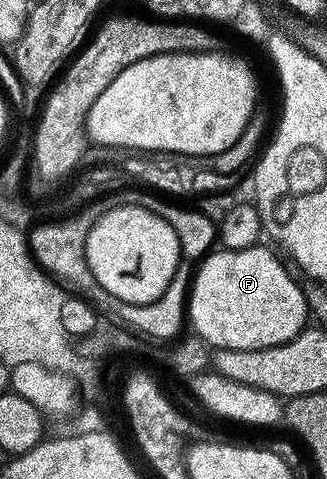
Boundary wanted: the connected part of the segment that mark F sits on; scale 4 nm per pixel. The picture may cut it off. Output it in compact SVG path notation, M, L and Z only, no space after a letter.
M259 244L243 250L215 249L202 258L188 295L188 322L193 333L198 335L211 347L217 348L268 348L290 342L307 325L308 309L304 292L295 278L286 271L283 259L265 250Z

